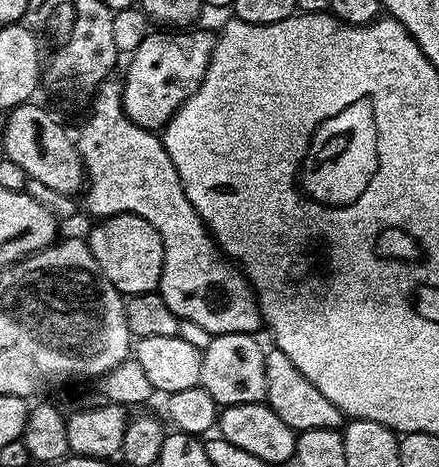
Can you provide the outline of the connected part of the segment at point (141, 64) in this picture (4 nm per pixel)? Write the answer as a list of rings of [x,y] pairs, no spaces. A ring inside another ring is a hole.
[[[155,29],[137,45],[137,49],[130,52],[127,63],[127,76],[121,79],[123,88],[123,112],[134,123],[143,127],[146,131],[158,132],[167,126],[167,122],[197,93],[205,73],[209,69],[209,61],[213,57],[213,49],[217,38],[216,32],[195,31],[197,29]]]

